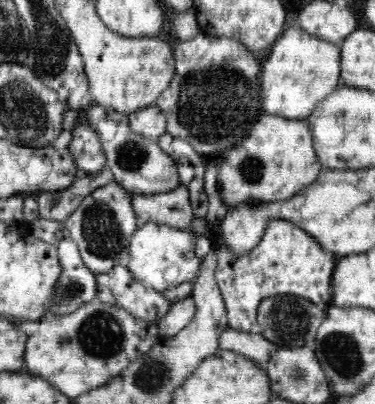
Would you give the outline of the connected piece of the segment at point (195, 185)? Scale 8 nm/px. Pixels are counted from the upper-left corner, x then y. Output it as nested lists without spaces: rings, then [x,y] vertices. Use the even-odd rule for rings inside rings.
[[[163,132],[159,146],[173,159],[179,173],[181,186],[187,188],[195,217],[205,219],[207,193],[205,193],[204,170],[207,158],[200,155],[186,140]]]

